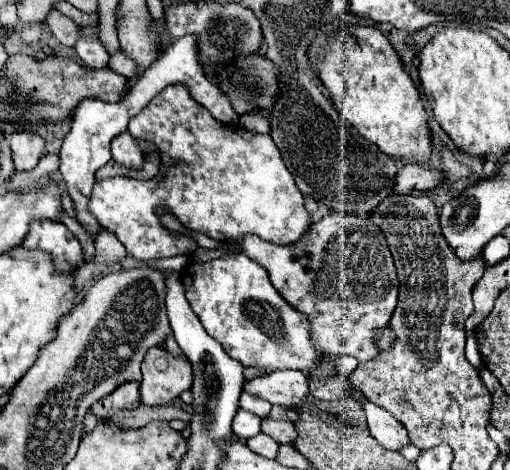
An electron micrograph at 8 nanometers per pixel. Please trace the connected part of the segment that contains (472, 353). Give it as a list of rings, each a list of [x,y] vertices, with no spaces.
[[[468,333],[468,337],[466,337],[466,357],[468,357],[468,361],[472,363],[472,365],[482,365],[482,361],[480,361],[480,353],[478,353],[478,349],[476,349],[476,339],[474,339],[474,335],[472,333]]]

